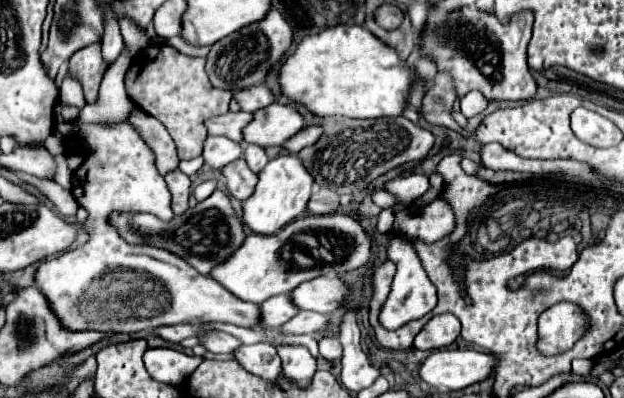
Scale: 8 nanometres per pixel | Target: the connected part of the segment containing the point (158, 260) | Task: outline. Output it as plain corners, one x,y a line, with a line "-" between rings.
128,119
112,125
80,123
78,127
78,139
86,151
86,157
84,163
72,173
72,195
78,205
88,211
86,231
90,231
90,239
72,251
46,259
36,271
36,285
40,285
44,295
50,299
50,305
56,315
60,315
62,323
66,323
72,331
94,329
114,333
136,333
142,329
188,323
194,319
204,323
232,323
240,327
258,325
258,305
234,299
234,295
230,295
230,291
226,291
218,281
198,273
178,255
150,245
130,245
118,235
118,229
110,223
112,213
150,213
162,221
170,221
174,217
170,209
170,191
164,177
156,169
154,151

